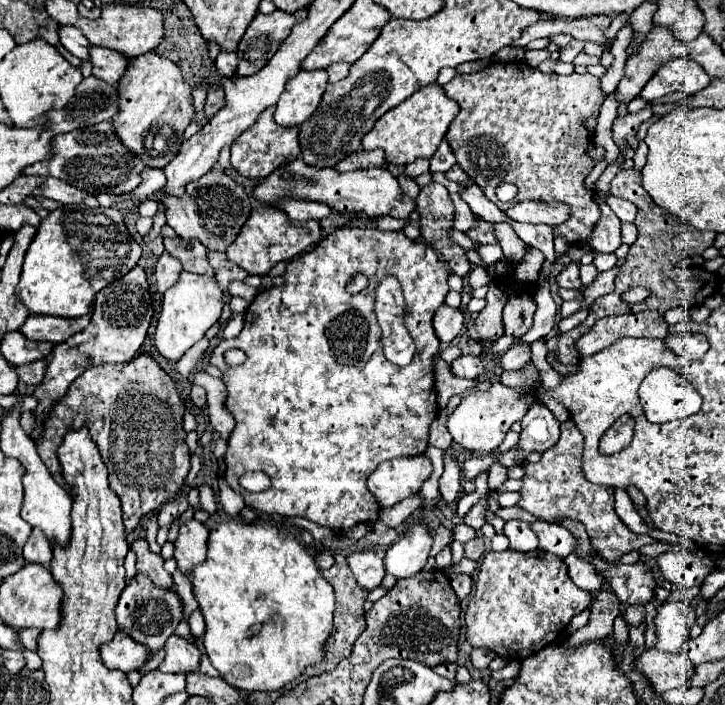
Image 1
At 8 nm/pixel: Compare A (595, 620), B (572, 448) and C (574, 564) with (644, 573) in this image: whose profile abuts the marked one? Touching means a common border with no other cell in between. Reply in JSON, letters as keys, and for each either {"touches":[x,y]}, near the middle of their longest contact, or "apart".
{"A":{"touches":[615,594]},"B":{"touches":[608,560]},"C":{"touches":[598,573]}}

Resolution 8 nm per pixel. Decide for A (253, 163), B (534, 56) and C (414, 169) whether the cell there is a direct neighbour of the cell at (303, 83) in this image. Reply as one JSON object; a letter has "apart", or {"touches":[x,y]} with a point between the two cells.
{"A":{"touches":[279,123]},"B":"apart","C":"apart"}

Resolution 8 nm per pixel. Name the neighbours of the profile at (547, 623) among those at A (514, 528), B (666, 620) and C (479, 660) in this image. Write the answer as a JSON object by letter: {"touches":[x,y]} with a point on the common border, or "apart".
{"A":{"touches":[523,551]},"B":"apart","C":{"touches":[486,649]}}

